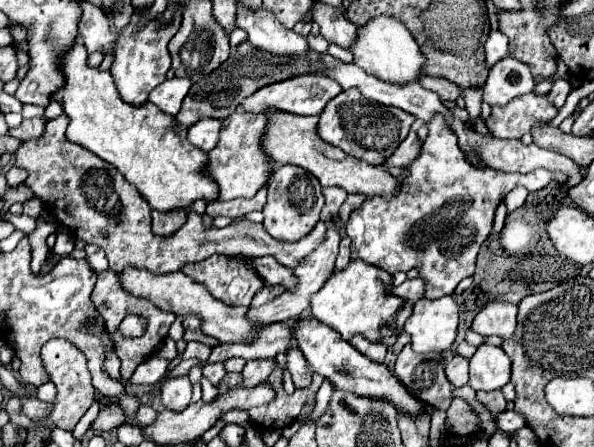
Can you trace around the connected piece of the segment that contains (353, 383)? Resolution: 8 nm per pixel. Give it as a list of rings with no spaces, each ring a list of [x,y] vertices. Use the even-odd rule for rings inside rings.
[[[305,317],[303,321],[299,321],[293,337],[297,339],[299,349],[303,351],[313,371],[323,375],[333,385],[333,389],[351,391],[359,397],[383,397],[383,401],[391,401],[391,405],[395,405],[399,413],[423,413],[423,409],[431,409],[431,405],[423,405],[423,401],[419,401],[415,395],[407,393],[407,387],[395,377],[393,371],[389,371],[389,367],[367,359],[351,343],[343,341],[339,333],[335,333],[335,329],[315,321],[313,317]]]

